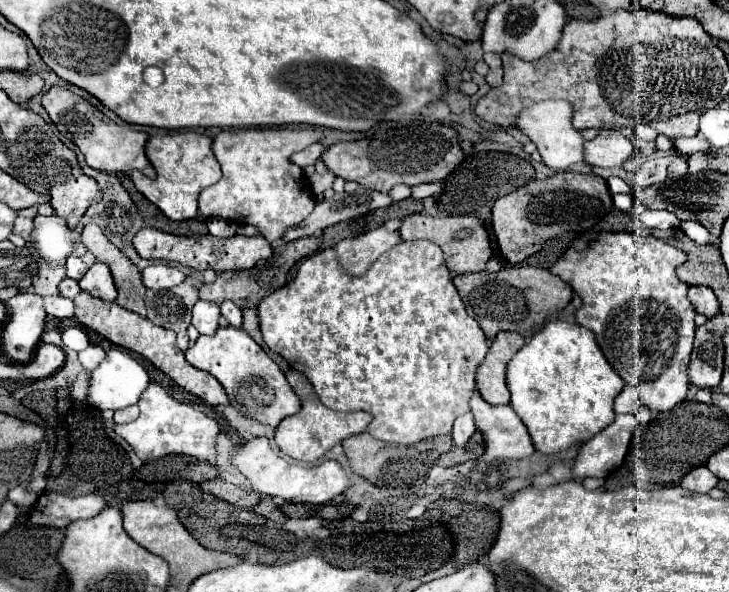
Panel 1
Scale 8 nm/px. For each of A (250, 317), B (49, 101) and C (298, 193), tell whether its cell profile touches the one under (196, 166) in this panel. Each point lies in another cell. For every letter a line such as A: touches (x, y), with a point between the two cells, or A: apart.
A: apart
B: touches (149, 162)
C: touches (214, 182)

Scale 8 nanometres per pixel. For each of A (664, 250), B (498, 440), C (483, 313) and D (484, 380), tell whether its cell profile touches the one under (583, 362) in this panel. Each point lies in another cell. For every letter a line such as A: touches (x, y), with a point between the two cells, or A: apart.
A: touches (601, 351)
B: touches (523, 424)
C: touches (541, 329)
D: touches (506, 370)

